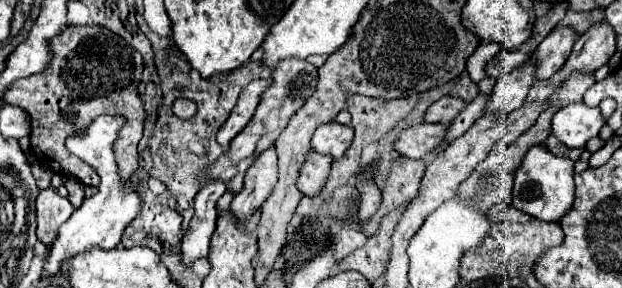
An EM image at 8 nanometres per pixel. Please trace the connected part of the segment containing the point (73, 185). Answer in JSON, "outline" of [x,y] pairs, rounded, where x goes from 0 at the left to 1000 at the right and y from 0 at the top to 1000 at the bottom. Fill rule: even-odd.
{"outline":[[[100,611],[100,632],[109,653],[109,694],[116,701],[116,715],[129,715],[129,701],[135,694],[135,639],[119,611]]]}

